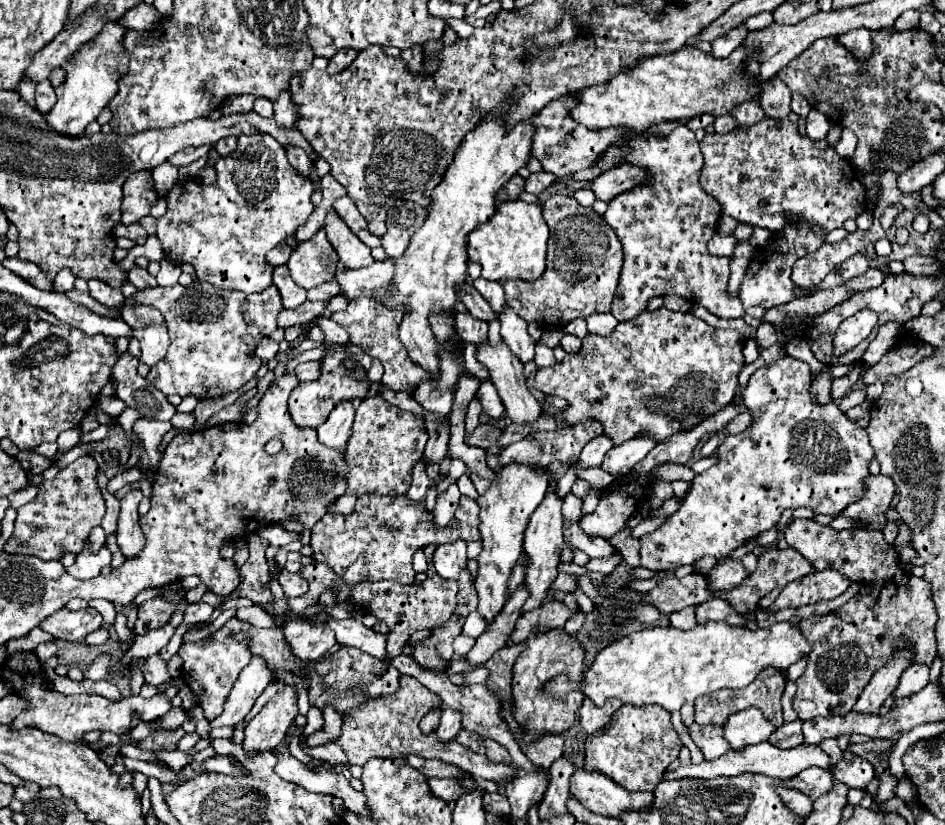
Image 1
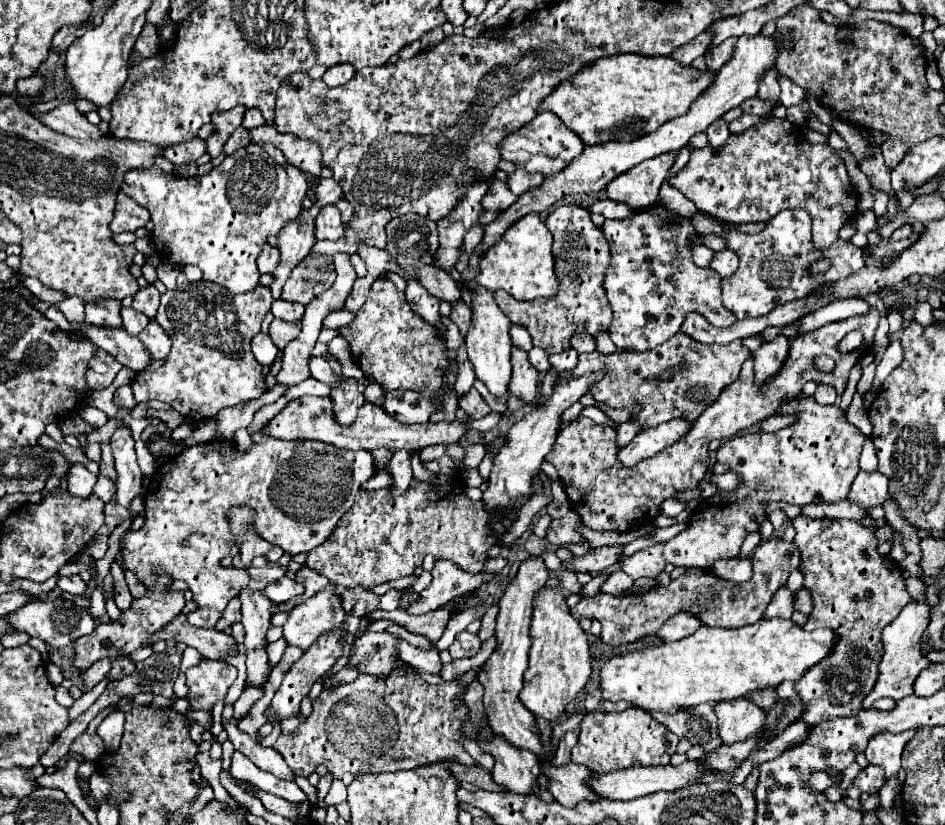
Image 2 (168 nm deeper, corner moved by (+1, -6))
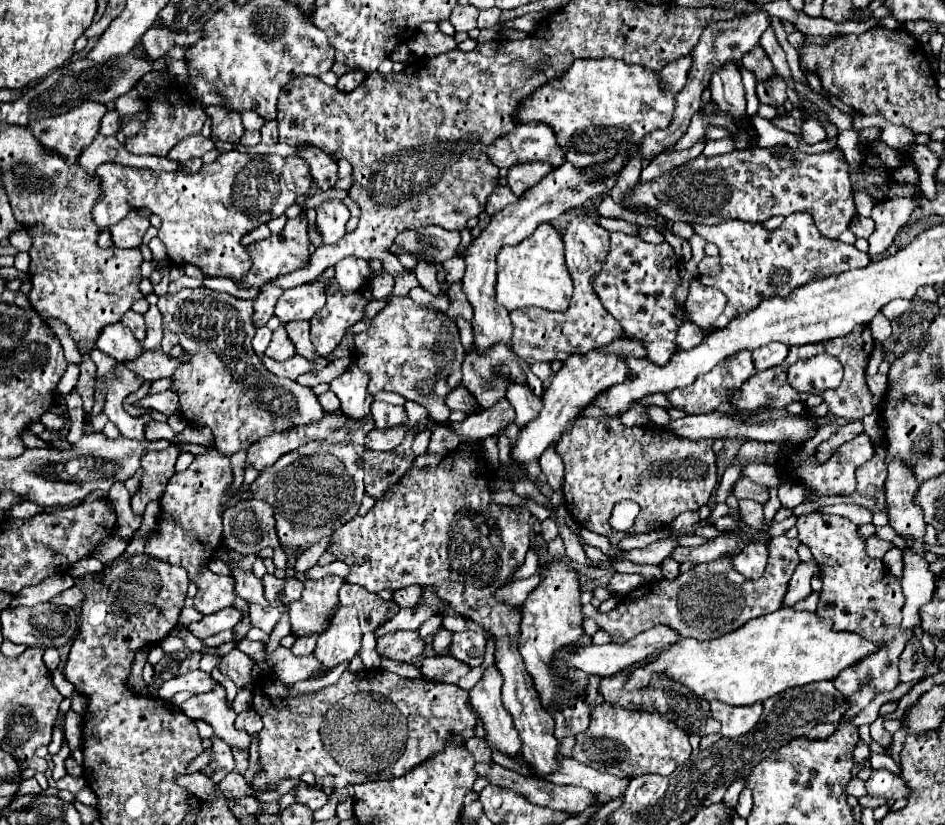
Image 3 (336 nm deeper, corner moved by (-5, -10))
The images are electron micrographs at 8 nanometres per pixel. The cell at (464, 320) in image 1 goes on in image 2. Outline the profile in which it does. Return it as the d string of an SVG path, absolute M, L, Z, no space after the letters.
M463 300L453 302L451 306L453 306L453 310L451 310L451 320L459 326L461 336L465 336L467 330L469 330L469 326L471 326L471 308L469 308Z

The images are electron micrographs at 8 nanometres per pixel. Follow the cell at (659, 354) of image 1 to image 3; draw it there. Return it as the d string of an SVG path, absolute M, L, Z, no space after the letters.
M743 350L737 352L735 358L728 358L720 365L715 366L707 374L703 374L701 378L697 378L697 382L693 382L693 386L687 386L685 390L673 390L667 394L667 400L673 404L673 408L685 410L687 414L709 414L713 412L719 404L727 402L729 394L733 394L733 390L741 388L741 384L751 378L755 374L755 366L753 366L753 358L751 352Z

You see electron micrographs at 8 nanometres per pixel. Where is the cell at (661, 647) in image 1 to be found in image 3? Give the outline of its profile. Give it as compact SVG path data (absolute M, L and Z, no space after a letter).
M779 608L721 638L703 642L685 638L669 646L653 662L635 668L623 688L627 692L643 690L649 686L653 674L665 674L707 702L717 700L729 706L751 706L793 686L831 680L873 650L877 650L873 642L855 632L835 632L831 622L821 620L817 614Z

